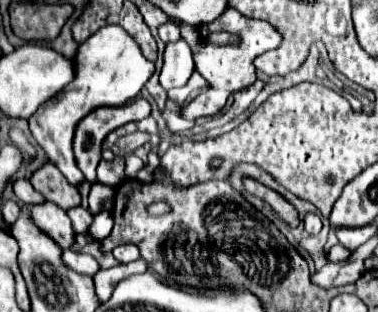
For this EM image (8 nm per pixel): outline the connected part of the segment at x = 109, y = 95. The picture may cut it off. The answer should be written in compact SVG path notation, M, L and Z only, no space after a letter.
M117 25L101 27L95 35L91 35L87 41L81 43L79 53L75 57L75 79L53 99L45 101L41 109L29 119L29 127L35 141L49 155L49 159L61 169L61 173L67 177L71 185L81 185L85 181L71 149L73 131L77 123L97 107L105 105L121 107L123 103L133 101L143 89L143 85L149 81L153 71L155 71L153 63L143 57L139 45L123 27Z

